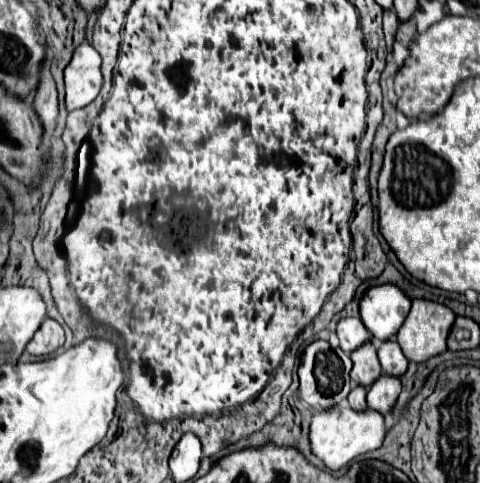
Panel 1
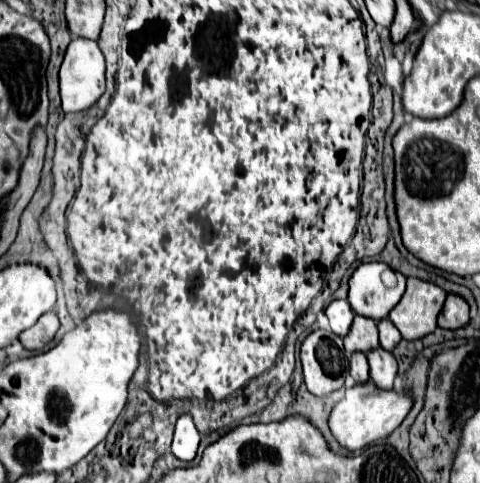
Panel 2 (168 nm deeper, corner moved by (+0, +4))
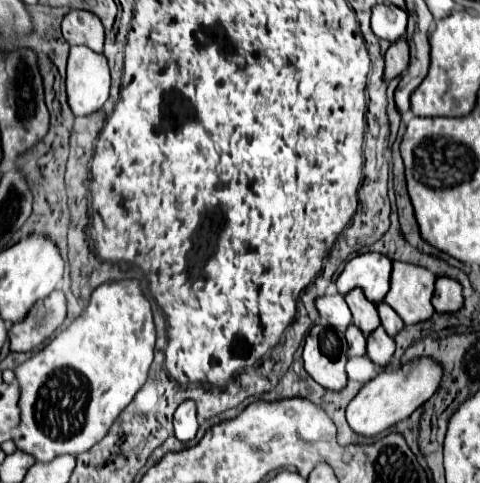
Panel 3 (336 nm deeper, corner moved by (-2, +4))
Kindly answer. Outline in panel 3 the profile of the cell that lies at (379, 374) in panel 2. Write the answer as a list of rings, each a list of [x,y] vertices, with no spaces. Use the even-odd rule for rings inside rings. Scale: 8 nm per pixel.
[[[379,327],[379,329],[375,329],[375,333],[367,335],[367,357],[373,363],[385,367],[393,355],[393,351],[395,351],[395,341],[385,333],[383,327]]]

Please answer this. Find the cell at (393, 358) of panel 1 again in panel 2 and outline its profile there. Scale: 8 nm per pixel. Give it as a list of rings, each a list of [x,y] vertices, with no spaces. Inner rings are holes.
[[[389,319],[379,321],[377,327],[379,327],[379,341],[381,341],[381,347],[387,349],[387,351],[393,351],[395,345],[401,341],[399,331],[393,327],[393,323],[391,323]]]

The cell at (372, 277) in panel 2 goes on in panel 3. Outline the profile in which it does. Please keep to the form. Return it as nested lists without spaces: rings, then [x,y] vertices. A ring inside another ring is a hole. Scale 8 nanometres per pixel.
[[[361,253],[353,257],[335,281],[341,295],[353,287],[361,287],[369,301],[379,303],[389,291],[391,279],[391,259],[383,253]]]

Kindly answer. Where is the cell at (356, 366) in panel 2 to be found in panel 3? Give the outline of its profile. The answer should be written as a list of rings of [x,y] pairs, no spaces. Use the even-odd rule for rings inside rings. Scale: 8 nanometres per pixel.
[[[351,323],[345,331],[345,337],[347,337],[347,343],[349,343],[349,355],[357,355],[357,357],[365,355],[365,337],[363,337],[359,327],[355,327]]]

